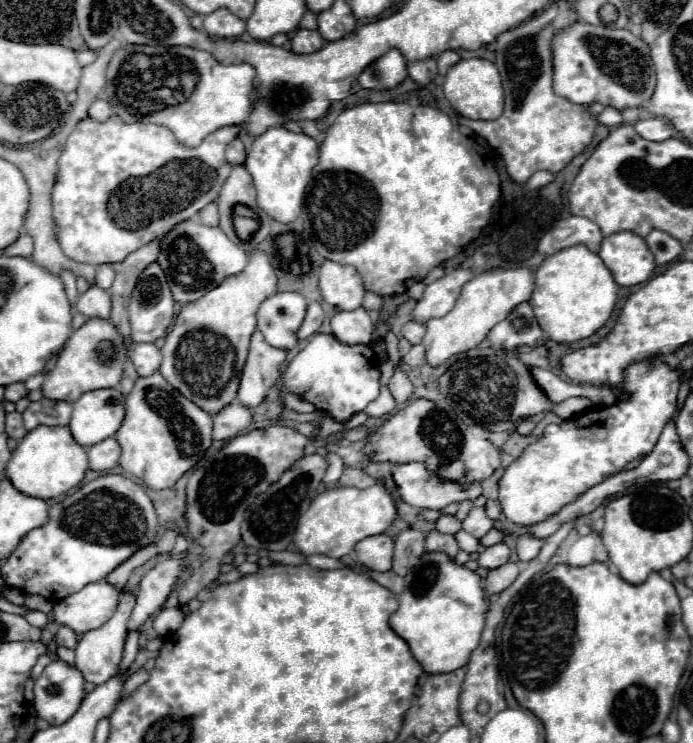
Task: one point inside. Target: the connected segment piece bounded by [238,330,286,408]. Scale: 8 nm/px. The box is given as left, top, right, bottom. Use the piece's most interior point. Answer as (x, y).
(262, 369)

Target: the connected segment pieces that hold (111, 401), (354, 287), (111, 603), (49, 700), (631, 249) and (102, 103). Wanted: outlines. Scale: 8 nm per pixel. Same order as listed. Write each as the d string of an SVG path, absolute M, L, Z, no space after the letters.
M106 388L86 392L74 402L70 430L76 442L88 448L114 436L124 420L124 400L122 392Z
M326 260L320 270L320 292L322 298L340 308L340 310L352 310L360 308L366 288L358 276L358 272L352 266L342 266L332 260Z
M96 582L84 586L80 592L54 604L54 620L60 626L70 626L76 634L100 628L114 612L122 588L112 584Z
M62 660L50 662L34 682L34 708L48 724L64 724L84 696L82 672Z
M616 232L602 240L598 256L612 272L616 284L630 288L650 280L656 262L644 238L632 232Z
M96 100L96 102L90 106L88 114L90 114L92 118L96 118L96 120L108 120L108 116L112 114L112 106L110 106L106 100Z

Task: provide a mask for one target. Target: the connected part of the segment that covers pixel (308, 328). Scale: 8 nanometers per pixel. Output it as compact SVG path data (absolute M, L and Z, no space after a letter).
M310 302L308 314L306 314L306 318L298 330L298 338L308 338L308 336L316 334L318 328L322 326L322 322L324 322L324 310L322 310L320 302Z

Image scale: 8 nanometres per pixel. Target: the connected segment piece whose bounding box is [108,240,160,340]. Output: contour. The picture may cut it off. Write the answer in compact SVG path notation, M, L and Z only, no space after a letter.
M158 240L142 246L140 250L132 252L124 262L120 264L114 264L114 270L116 270L116 280L114 284L110 286L110 296L112 296L112 314L110 314L110 320L112 324L126 336L126 340L130 340L130 324L128 324L128 316L126 316L126 308L128 308L128 302L130 302L130 294L136 286L136 280L140 276L140 272L156 262L158 258Z

